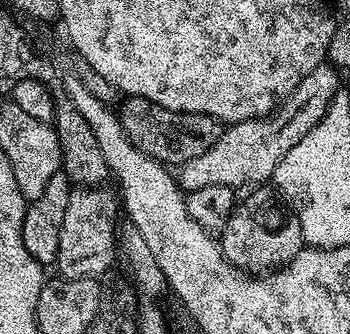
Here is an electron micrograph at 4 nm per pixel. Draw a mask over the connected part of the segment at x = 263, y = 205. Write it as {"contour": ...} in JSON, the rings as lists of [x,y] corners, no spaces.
{"contour":[[[257,187],[245,202],[238,204],[223,232],[219,234],[219,244],[223,255],[233,265],[246,271],[272,271],[289,264],[289,260],[303,247],[303,231],[299,219],[293,212],[286,212],[285,225],[277,225],[281,217],[277,214],[279,197],[272,188]]]}

